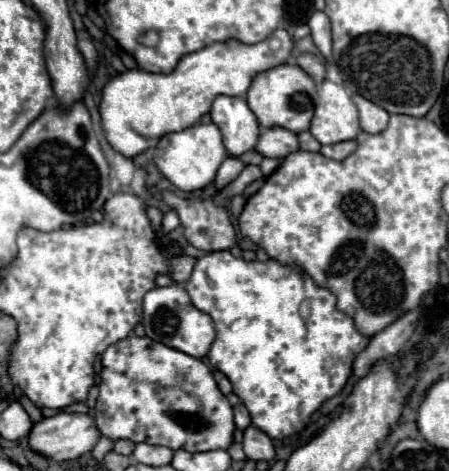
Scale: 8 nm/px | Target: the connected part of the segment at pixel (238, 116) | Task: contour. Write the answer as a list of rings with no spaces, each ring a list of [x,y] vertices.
[[[217,96],[211,106],[211,120],[223,134],[223,144],[231,156],[241,156],[255,148],[259,124],[245,98]]]

